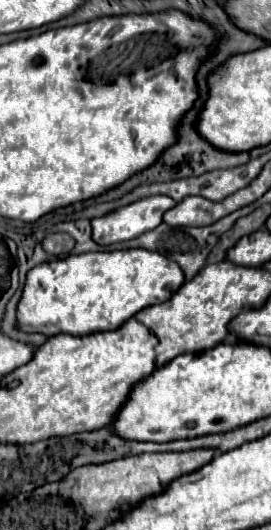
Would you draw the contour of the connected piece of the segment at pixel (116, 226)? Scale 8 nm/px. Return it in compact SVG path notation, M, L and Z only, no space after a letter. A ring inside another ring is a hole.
M152 195L122 205L116 211L92 219L92 239L98 245L136 239L142 233L156 229L162 223L164 211L170 207L174 207L174 199L166 195Z

